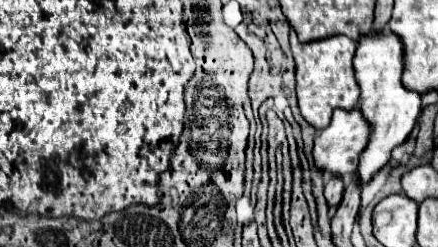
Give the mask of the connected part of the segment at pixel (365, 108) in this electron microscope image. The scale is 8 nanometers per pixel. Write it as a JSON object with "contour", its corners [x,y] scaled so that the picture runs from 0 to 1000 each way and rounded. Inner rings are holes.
{"contour":[[[886,117],[822,142],[817,198],[808,223],[808,287],[826,368],[822,441],[836,466],[836,482],[845,482],[845,498],[854,506],[854,547],[845,547],[845,579],[826,619],[826,652],[817,668],[817,717],[826,741],[836,741],[868,676],[886,660],[895,603],[918,587],[936,547],[963,449],[963,385],[918,344],[922,182],[918,158]]]}

